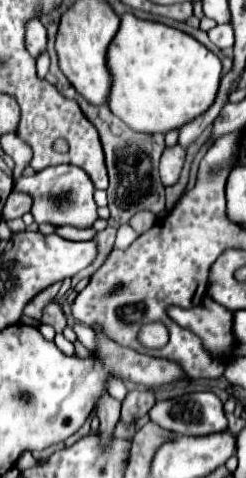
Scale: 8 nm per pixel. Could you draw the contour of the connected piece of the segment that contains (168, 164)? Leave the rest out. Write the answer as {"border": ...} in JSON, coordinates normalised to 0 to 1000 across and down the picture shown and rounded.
{"border":[[[703,305],[703,310],[671,310],[663,326],[654,326],[654,377],[671,389],[703,389],[728,381],[736,356],[752,343],[752,314],[736,305]]]}

